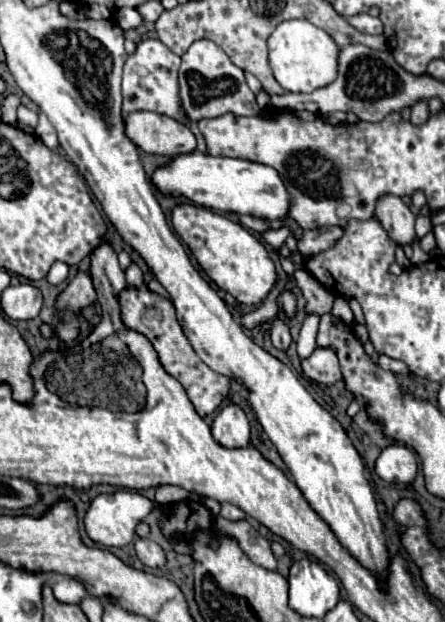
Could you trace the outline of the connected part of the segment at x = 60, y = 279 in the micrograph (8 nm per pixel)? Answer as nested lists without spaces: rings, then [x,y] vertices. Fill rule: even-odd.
[[[56,261],[52,267],[50,267],[50,271],[48,271],[48,275],[46,275],[47,281],[50,281],[52,285],[58,285],[64,282],[64,279],[67,279],[69,275],[69,266],[66,263],[62,263],[62,261]]]

